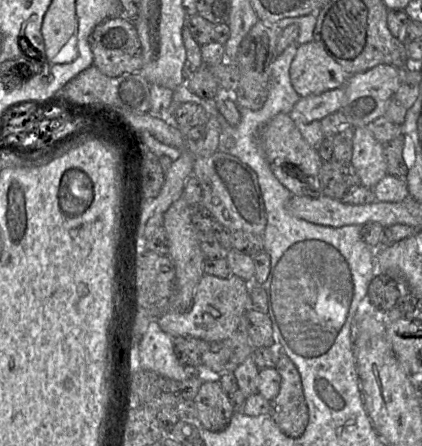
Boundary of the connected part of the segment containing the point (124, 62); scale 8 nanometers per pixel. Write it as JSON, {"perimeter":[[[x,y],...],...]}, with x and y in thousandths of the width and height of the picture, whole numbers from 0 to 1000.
{"perimeter":[[[268,36],[235,52],[209,83],[220,146],[244,166],[277,173],[329,161],[336,112],[315,47]]]}

